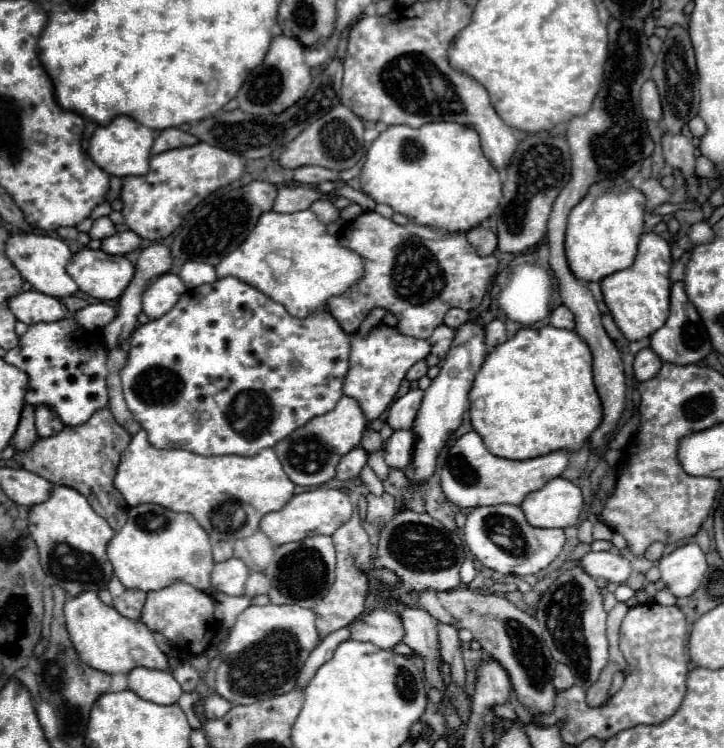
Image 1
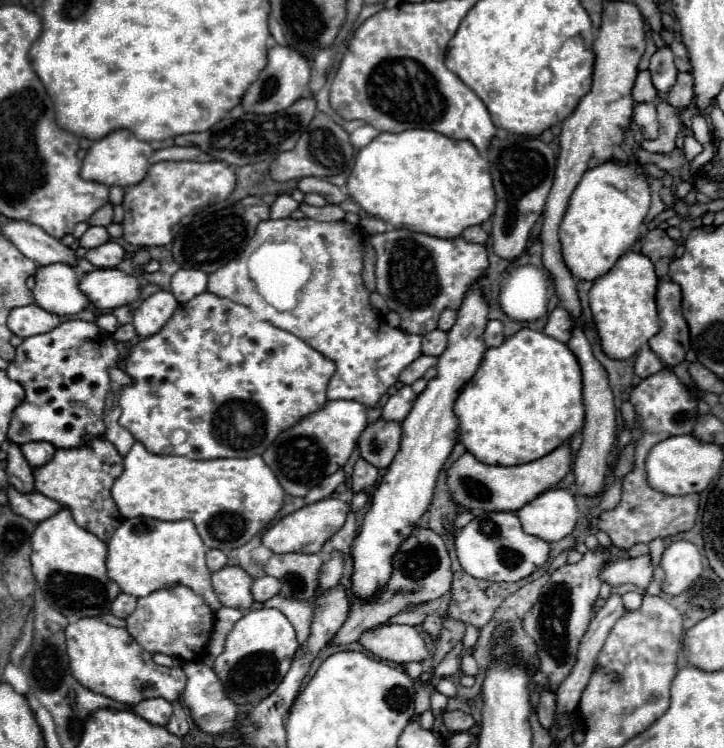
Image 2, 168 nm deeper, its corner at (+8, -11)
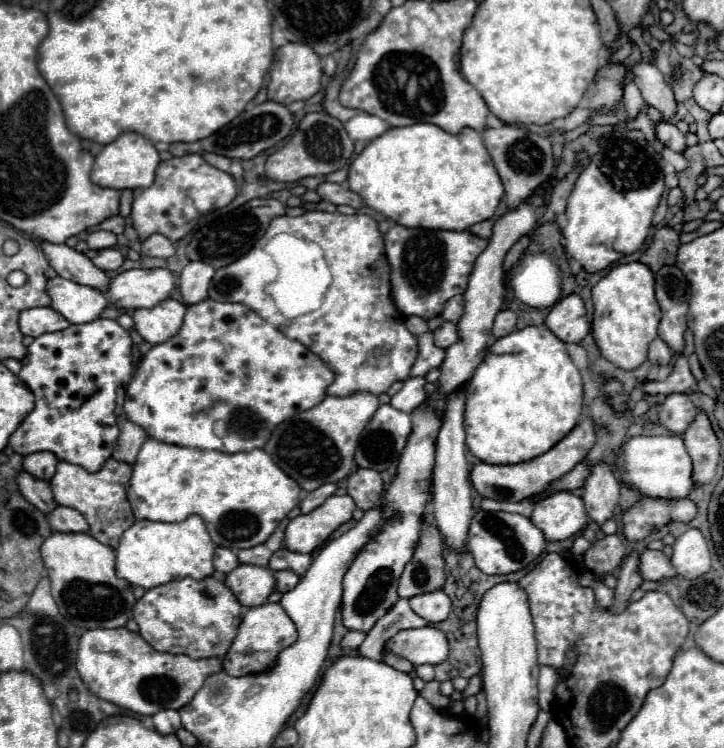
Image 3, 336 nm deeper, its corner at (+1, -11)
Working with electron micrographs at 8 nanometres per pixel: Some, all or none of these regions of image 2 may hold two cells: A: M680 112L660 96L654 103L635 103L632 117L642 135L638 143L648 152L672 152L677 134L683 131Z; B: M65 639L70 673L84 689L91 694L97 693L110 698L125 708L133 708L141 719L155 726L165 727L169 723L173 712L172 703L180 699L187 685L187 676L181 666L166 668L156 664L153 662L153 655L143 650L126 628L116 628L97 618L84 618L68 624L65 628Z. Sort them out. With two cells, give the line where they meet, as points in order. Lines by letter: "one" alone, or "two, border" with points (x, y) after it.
A: two, border (655, 102), (656, 120), (659, 125), (658, 135), (653, 139), (642, 138)
B: two, border (171, 703), (166, 699), (153, 697), (143, 699), (133, 708)

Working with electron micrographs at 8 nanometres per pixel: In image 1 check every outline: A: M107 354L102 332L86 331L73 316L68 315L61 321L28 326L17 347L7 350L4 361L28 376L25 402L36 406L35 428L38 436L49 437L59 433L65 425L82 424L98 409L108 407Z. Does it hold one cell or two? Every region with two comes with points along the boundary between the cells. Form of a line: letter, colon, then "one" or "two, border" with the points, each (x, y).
A: two, border (36, 406), (40, 403), (48, 404), (65, 424)

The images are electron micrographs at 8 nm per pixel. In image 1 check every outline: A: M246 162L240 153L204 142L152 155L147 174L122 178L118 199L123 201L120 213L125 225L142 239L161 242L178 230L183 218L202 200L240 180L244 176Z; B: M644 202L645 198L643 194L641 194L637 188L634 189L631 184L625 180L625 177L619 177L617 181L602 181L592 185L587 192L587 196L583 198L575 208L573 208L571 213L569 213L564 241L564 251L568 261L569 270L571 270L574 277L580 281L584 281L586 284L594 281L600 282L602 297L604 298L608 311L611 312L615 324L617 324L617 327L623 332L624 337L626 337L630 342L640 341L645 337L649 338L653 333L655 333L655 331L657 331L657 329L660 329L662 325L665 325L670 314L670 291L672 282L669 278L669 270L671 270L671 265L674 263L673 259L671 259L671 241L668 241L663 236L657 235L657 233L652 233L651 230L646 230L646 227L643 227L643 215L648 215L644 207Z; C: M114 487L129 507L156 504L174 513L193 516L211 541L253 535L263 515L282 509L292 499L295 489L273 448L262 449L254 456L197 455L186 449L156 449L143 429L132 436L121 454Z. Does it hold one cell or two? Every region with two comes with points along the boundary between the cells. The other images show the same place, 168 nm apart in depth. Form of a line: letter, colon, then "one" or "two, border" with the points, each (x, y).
A: one
B: two, border (645, 229), (639, 237), (634, 261), (626, 268), (612, 272), (600, 282)
C: one

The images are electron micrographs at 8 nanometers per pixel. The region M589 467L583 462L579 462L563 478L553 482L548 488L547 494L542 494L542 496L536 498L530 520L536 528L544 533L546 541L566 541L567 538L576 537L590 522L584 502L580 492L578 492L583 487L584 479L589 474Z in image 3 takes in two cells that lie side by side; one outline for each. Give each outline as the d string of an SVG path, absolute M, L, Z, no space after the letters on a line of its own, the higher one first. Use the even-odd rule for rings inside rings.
M579 462L572 471L565 474L563 478L553 482L548 488L547 493L554 493L559 490L569 490L569 491L580 491L583 487L584 479L587 478L589 474L589 467L583 462Z
M559 490L554 493L542 494L536 498L533 509L530 520L536 528L544 533L546 541L566 541L567 538L576 537L590 522L578 491Z

